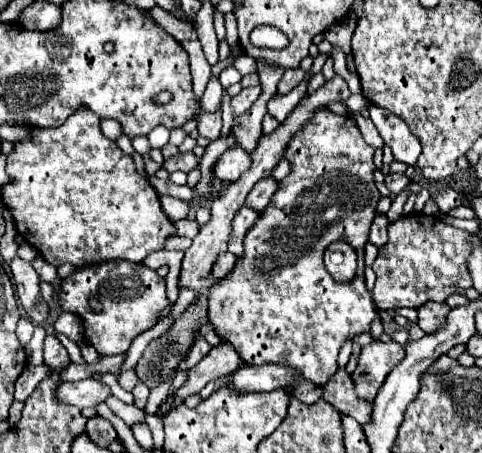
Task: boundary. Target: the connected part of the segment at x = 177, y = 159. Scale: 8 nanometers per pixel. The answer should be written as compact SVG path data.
M188 152L188 154L176 154L174 158L168 158L168 160L164 160L164 168L168 170L168 172L176 172L176 170L182 170L182 172L190 172L190 170L194 170L198 166L198 156L196 154L192 154L192 152Z

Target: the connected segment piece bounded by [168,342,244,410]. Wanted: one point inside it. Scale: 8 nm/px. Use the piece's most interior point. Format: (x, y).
(221, 360)

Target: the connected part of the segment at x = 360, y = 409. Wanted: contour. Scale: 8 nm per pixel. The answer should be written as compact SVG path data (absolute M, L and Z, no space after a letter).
M338 370L322 390L324 390L324 400L330 402L340 414L352 416L358 424L366 424L368 418L371 418L373 402L362 402L354 394L352 378L344 370Z

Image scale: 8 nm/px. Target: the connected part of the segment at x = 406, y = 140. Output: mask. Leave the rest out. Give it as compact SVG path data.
M370 106L370 120L378 128L384 144L392 150L394 160L414 166L420 154L420 142L414 138L406 122L380 106Z

